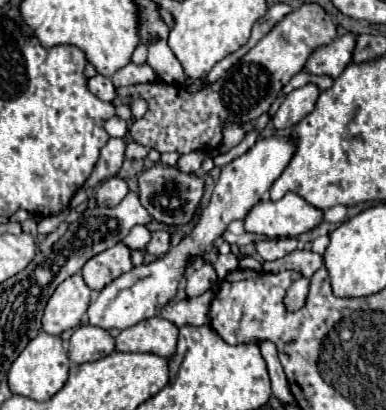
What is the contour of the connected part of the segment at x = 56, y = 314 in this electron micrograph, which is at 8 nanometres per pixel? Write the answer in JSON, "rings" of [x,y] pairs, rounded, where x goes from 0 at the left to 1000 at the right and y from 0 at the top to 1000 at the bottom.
{"rings":[[[207,668],[166,683],[124,732],[124,746],[109,771],[109,805],[119,815],[155,820],[166,805],[197,800],[223,766],[233,741],[238,707],[223,698]]]}

